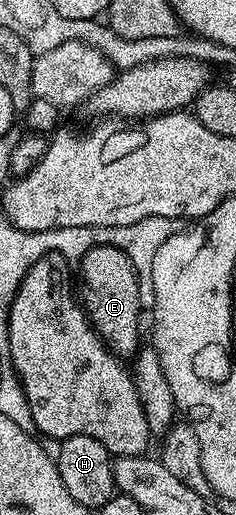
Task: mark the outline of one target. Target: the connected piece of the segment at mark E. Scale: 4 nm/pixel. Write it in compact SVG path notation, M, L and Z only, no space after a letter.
M99 243L79 260L79 267L81 279L89 290L89 303L84 304L89 323L118 359L132 360L139 350L137 330L141 327L143 308L137 274L127 253L110 243Z

